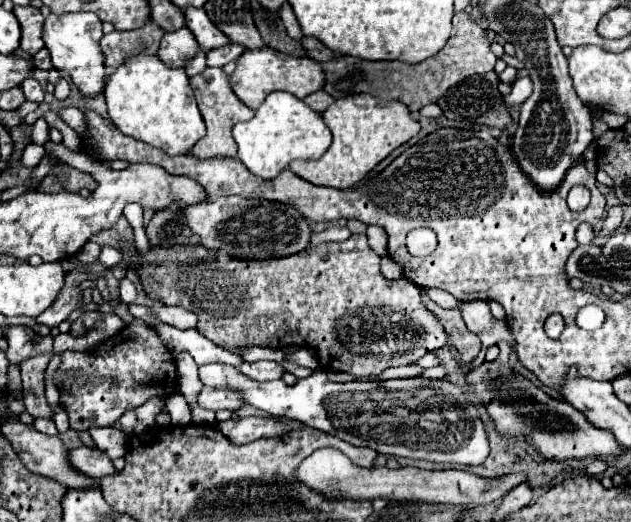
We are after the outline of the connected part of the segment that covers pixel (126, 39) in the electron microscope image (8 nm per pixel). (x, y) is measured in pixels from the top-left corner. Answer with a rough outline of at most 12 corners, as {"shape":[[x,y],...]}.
{"shape":[[148,21],[132,31],[112,31],[100,47],[108,71],[126,55],[154,55],[164,31]]}

